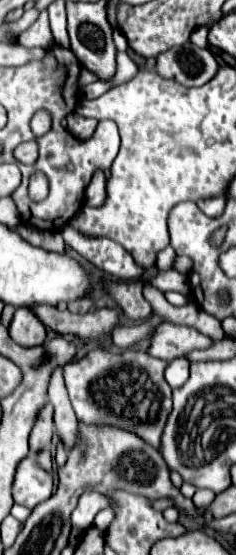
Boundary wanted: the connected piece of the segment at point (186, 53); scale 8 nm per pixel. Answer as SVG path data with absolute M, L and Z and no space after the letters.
M191 42L159 54L155 64L159 76L171 78L183 86L203 86L217 70L219 62L215 62L215 54L209 48L199 48Z

